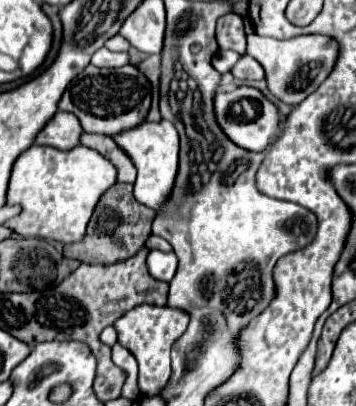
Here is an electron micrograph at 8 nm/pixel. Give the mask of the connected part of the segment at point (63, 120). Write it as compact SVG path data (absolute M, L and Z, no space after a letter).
M58 111L48 123L46 127L38 133L36 143L38 145L50 145L50 147L58 147L62 151L70 151L72 147L80 145L80 135L84 133L78 117L74 117L72 113L64 113Z

